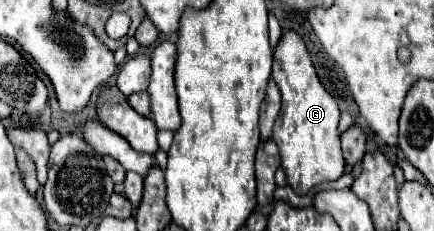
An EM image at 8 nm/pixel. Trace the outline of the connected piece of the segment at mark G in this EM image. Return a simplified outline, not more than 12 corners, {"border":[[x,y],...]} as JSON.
{"border":[[284,31],[272,139],[296,195],[344,173],[338,103]]}

